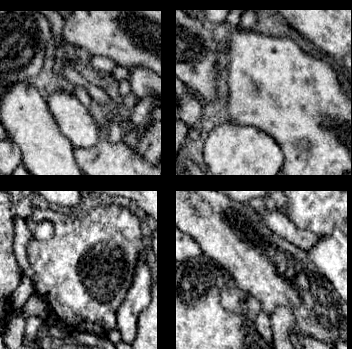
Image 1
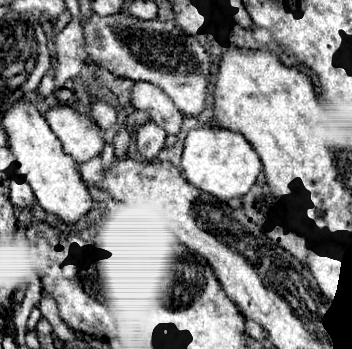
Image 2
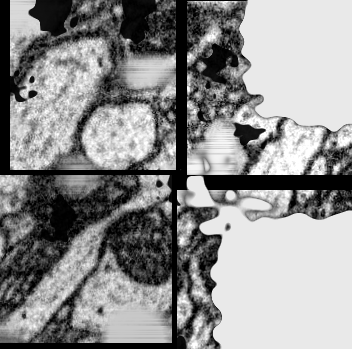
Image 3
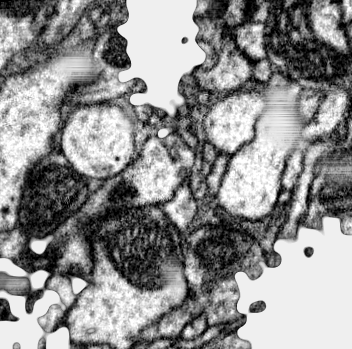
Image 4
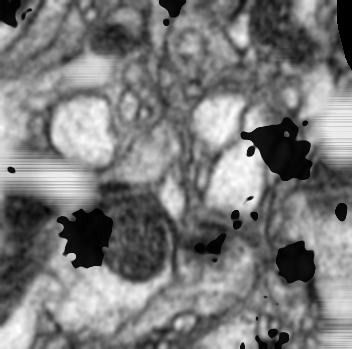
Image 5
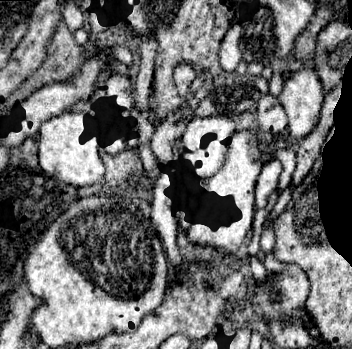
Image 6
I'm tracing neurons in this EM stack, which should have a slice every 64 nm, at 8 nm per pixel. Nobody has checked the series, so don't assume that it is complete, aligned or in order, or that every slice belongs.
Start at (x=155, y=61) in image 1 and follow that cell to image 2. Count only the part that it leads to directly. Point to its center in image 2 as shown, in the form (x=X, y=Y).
(x=155, y=51)

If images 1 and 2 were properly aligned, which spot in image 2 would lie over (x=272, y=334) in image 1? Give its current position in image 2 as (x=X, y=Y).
(x=256, y=337)

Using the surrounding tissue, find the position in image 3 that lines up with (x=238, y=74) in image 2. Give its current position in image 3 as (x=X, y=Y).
(x=100, y=50)

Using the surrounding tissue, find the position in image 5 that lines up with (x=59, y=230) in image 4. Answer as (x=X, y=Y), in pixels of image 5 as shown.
(x=50, y=223)

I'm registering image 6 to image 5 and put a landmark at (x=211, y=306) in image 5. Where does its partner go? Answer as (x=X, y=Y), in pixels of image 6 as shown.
(x=204, y=327)

